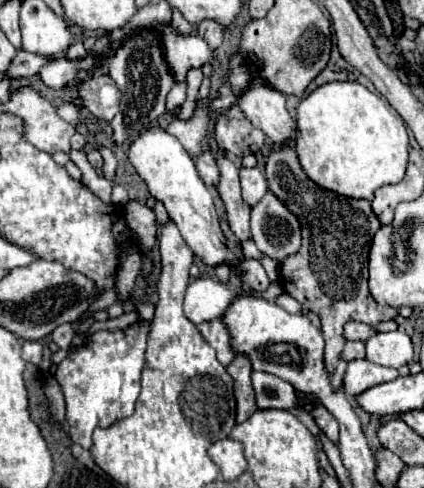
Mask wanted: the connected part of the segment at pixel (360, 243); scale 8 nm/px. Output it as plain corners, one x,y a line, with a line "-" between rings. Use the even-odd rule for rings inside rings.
293,145
273,149
265,169
269,189
299,217
303,231
303,245
299,253
281,263
281,277
285,291
303,307
321,317
323,339
327,345
325,369
329,373
333,391
339,391
347,369
347,363
341,359
341,349
345,345
345,339
341,335
343,325
351,319
371,321
371,325
377,325
397,315
393,307
381,307
379,303
375,303
367,285
369,249
373,235
379,231
381,223
371,211
369,201
349,199
313,183
305,175
293,149

